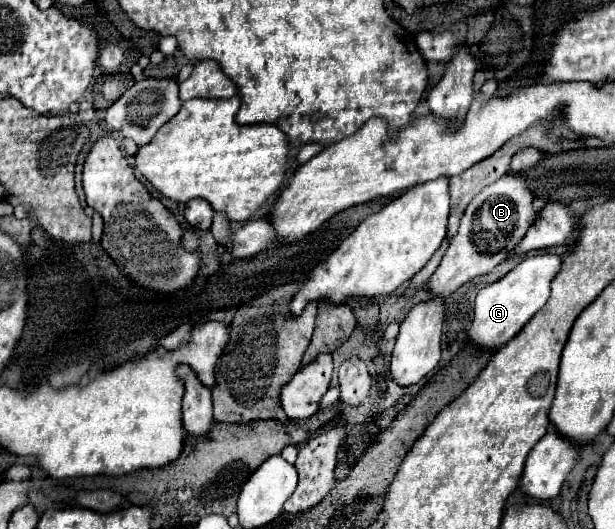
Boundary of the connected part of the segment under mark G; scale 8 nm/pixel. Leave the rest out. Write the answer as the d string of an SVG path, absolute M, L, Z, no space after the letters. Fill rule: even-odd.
M536 254L526 256L516 268L512 268L504 278L490 286L484 286L476 296L474 322L468 330L468 338L478 348L500 348L510 338L514 338L522 326L546 304L550 296L550 282L558 274L562 258L556 254Z

